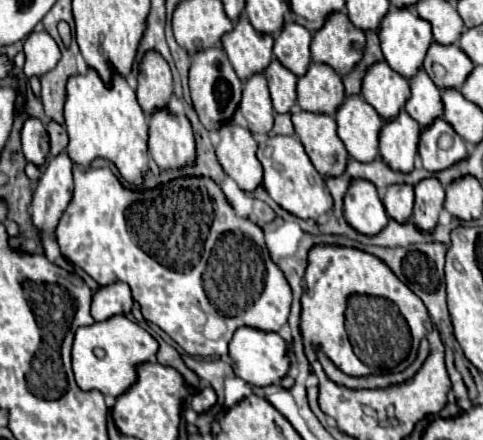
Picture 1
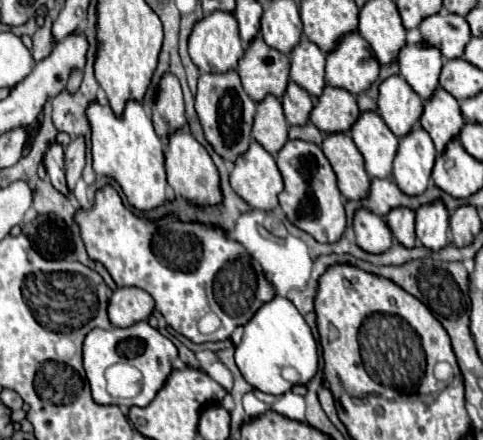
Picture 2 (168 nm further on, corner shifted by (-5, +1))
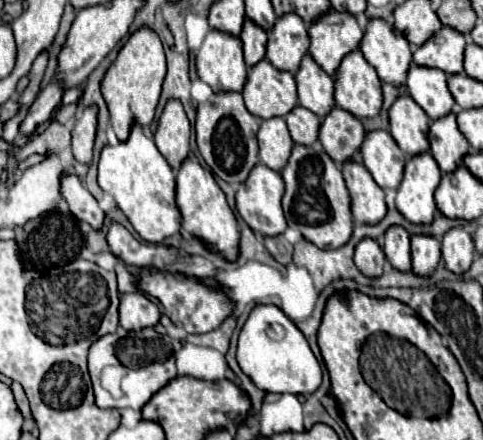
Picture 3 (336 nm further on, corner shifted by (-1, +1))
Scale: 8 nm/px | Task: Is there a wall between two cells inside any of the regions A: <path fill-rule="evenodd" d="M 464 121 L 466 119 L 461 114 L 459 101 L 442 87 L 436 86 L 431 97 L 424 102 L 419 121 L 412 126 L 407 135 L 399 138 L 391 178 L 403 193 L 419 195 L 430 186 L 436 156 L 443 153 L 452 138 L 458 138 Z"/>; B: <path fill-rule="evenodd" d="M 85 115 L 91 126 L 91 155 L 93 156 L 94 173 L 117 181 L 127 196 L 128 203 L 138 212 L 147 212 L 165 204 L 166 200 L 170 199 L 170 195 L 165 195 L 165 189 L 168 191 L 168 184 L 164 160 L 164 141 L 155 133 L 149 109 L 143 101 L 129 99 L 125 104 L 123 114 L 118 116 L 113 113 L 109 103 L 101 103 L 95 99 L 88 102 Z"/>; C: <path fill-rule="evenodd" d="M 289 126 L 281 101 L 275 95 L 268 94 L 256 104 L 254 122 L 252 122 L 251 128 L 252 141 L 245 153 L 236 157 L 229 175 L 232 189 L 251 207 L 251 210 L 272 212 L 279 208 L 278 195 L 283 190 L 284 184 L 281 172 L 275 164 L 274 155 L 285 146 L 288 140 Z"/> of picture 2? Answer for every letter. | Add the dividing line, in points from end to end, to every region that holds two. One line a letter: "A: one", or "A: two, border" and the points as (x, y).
A: two, border (417, 122), (430, 137), (434, 149), (438, 153)
B: one
C: two, border (252, 140), (256, 140), (273, 155)

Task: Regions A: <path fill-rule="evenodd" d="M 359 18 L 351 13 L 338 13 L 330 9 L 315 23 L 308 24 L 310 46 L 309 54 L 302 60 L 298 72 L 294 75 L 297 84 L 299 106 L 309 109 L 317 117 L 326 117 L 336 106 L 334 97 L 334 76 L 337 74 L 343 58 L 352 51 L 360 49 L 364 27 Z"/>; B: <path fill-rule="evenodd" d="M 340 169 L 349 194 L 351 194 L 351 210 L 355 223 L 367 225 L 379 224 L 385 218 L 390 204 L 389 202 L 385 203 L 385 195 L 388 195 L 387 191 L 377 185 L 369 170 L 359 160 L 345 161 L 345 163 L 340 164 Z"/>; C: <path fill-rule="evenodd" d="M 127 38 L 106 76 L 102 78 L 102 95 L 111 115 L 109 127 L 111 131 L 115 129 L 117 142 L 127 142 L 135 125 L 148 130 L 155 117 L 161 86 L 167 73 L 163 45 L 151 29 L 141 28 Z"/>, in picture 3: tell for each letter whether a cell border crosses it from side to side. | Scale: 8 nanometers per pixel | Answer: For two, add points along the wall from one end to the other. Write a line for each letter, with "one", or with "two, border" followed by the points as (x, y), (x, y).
A: two, border (309, 53), (314, 62), (333, 78)
B: one
C: one

